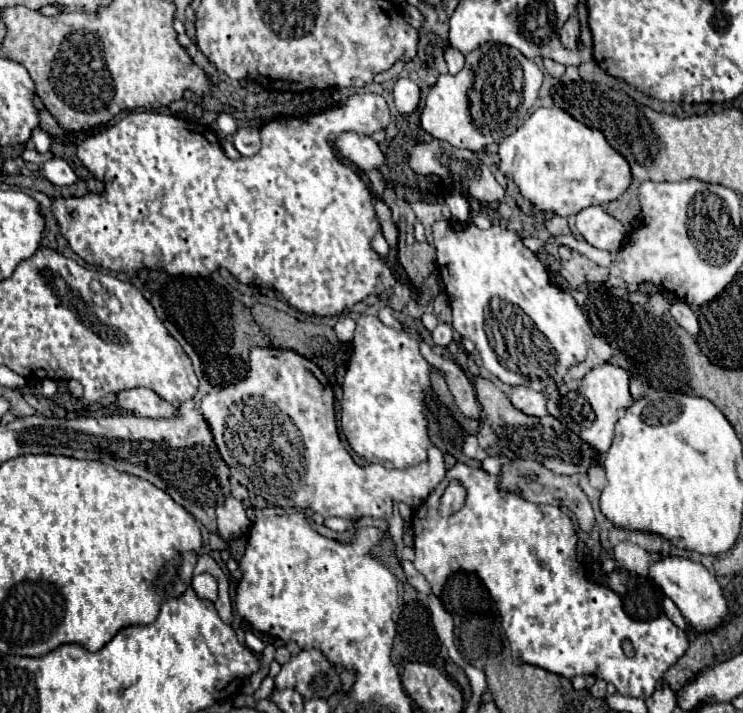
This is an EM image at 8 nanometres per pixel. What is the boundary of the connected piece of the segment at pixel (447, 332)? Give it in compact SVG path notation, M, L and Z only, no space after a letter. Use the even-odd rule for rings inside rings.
M440 322L440 324L436 326L436 330L432 332L432 338L434 338L434 344L446 348L446 346L452 342L452 328L450 328L448 324Z

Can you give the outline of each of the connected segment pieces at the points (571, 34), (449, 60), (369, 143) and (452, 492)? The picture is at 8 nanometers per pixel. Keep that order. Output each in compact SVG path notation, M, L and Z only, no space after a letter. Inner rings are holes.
M576 16L568 18L560 30L560 44L568 50L576 50L578 48L578 30L580 30L578 18Z
M446 50L444 52L444 60L448 64L448 72L450 74L458 74L462 68L464 68L464 54L458 52L458 50Z
M344 132L338 138L336 148L340 150L340 154L344 158L348 158L352 164L356 164L358 170L362 170L362 172L376 170L384 164L384 154L370 136L356 134L356 132Z
M452 480L448 484L448 488L444 490L444 494L440 498L440 504L438 504L440 516L450 516L450 514L458 512L462 508L464 500L466 500L466 488L458 480Z

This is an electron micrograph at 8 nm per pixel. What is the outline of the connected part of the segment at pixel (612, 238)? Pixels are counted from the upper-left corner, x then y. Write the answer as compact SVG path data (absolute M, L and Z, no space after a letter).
M590 206L578 212L576 228L588 244L600 250L620 250L628 240L624 226L606 214L602 206Z

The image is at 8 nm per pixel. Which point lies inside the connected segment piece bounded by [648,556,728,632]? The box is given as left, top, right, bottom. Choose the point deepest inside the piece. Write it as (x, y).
(694, 590)

